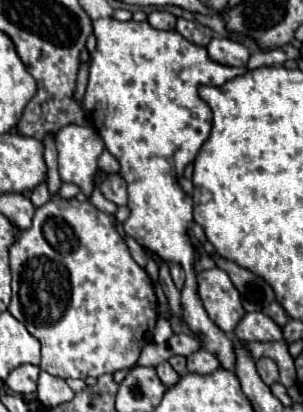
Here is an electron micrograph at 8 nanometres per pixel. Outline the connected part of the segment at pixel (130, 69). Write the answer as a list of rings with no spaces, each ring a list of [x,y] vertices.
[[[104,17],[104,19],[96,21],[94,35],[96,35],[96,49],[94,49],[92,61],[90,61],[88,89],[86,89],[82,107],[90,115],[90,121],[96,127],[96,131],[100,133],[106,149],[118,159],[120,175],[128,183],[130,217],[124,223],[124,231],[130,237],[134,237],[142,247],[156,251],[164,261],[182,265],[182,269],[186,273],[186,283],[180,291],[182,321],[194,335],[200,337],[200,341],[204,341],[202,343],[204,349],[212,351],[220,359],[224,369],[234,371],[236,357],[232,357],[232,337],[226,335],[224,331],[220,331],[216,327],[216,323],[208,317],[208,313],[202,305],[202,299],[196,291],[198,289],[196,269],[194,269],[196,257],[194,257],[194,247],[192,247],[190,235],[188,235],[188,231],[194,225],[194,219],[192,219],[194,201],[182,191],[182,187],[178,185],[178,179],[184,173],[186,165],[194,161],[196,153],[200,151],[200,145],[208,139],[208,133],[212,127],[212,113],[198,95],[200,81],[208,83],[208,85],[220,85],[238,75],[244,75],[246,67],[226,67],[226,65],[214,63],[208,57],[204,47],[186,41],[178,31],[152,29],[146,21],[120,23],[112,17]]]

